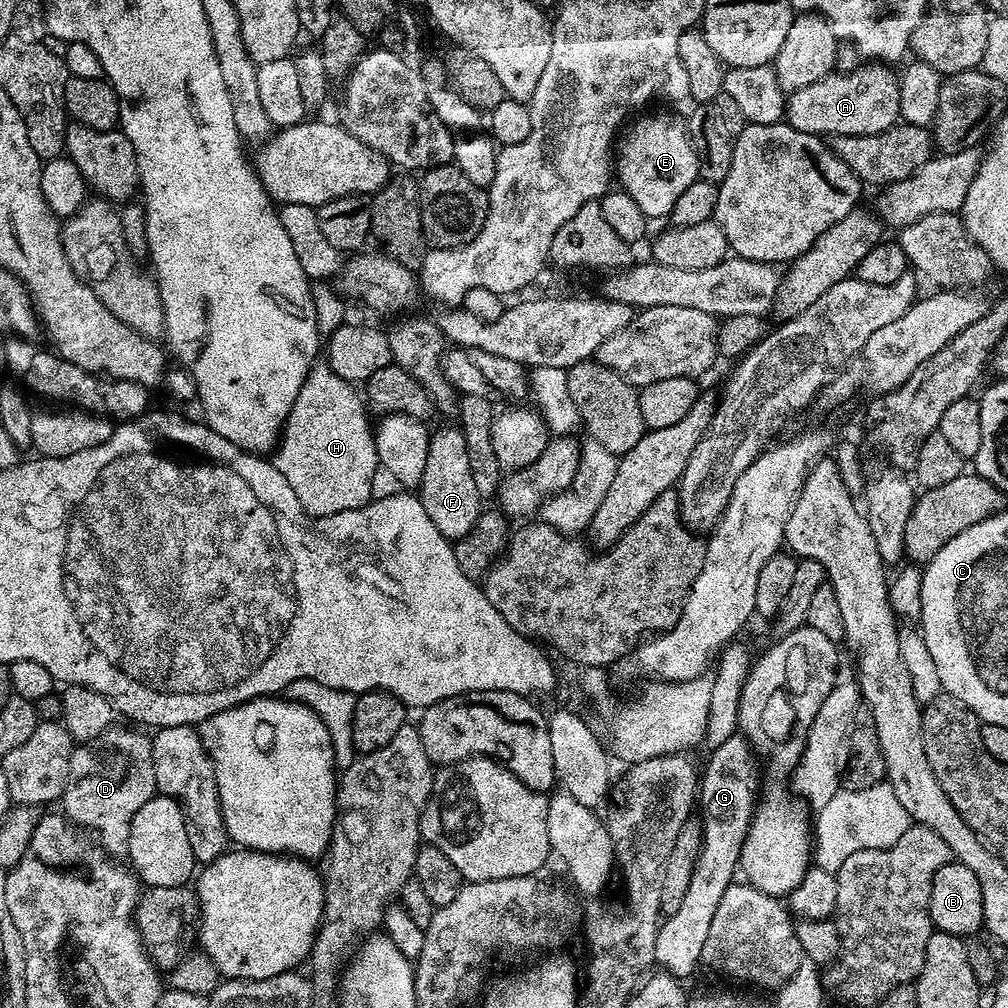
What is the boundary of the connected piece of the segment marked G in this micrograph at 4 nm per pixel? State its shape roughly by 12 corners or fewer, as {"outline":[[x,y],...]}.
{"outline":[[743,735],[698,780],[700,853],[664,916],[654,961],[685,978],[722,894],[737,879],[758,799]]}

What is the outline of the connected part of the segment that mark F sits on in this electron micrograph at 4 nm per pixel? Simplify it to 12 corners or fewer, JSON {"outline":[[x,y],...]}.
{"outline":[[459,427],[428,437],[418,495],[430,522],[460,540],[482,511]]}

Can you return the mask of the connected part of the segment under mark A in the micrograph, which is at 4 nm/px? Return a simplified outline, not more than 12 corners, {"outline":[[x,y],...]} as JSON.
{"outline":[[864,62],[791,93],[786,122],[821,138],[900,120],[895,71]]}

